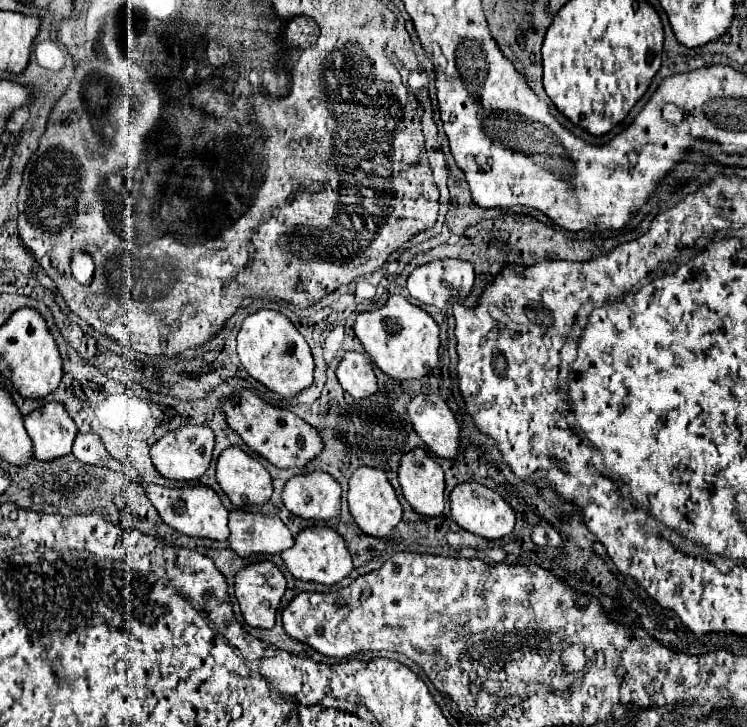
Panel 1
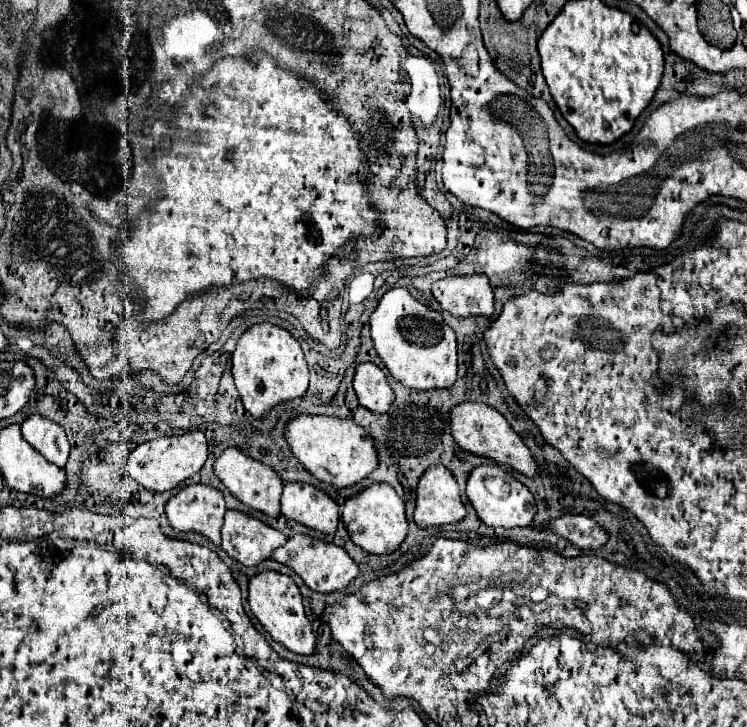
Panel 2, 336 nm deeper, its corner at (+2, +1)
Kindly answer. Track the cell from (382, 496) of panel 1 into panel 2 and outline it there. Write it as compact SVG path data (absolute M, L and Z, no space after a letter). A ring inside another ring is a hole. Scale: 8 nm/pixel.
M372 484L356 496L346 498L342 506L342 520L356 546L360 546L364 552L380 556L386 556L396 550L408 532L404 502L390 484Z

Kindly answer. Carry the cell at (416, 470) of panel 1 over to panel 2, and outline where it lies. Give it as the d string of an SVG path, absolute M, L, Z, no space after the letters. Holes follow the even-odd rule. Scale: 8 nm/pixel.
M430 466L416 488L414 520L420 528L456 524L464 518L466 508L460 500L458 484L446 466Z

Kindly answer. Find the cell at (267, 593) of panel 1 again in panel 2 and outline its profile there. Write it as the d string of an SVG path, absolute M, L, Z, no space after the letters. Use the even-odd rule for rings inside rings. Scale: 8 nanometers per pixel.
M264 570L256 574L250 584L248 584L248 604L252 614L258 618L258 622L264 626L264 630L280 642L284 648L296 654L312 654L316 646L316 638L312 634L312 626L308 618L304 616L304 606L302 606L302 596L294 580L286 574L274 572L274 570Z

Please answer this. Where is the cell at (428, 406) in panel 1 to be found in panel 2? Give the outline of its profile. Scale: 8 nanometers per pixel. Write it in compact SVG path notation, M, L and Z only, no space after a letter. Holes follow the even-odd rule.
M462 402L450 410L450 430L452 430L454 442L458 442L462 450L472 452L476 456L490 458L498 464L512 466L514 470L526 476L536 476L536 464L532 458L532 452L526 448L520 436L510 428L506 418L494 408L486 404L476 404L476 402Z

